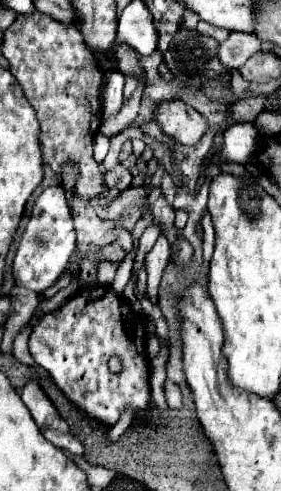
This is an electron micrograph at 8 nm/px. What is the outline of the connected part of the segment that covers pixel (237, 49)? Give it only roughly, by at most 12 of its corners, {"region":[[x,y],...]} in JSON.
{"region":[[232,31],[220,47],[228,69],[260,51],[256,33]]}

